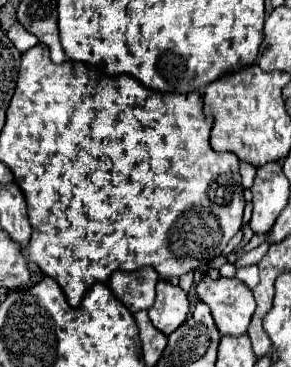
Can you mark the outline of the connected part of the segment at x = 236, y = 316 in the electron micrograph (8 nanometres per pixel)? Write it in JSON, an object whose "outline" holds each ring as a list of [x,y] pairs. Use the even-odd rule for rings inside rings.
{"outline":[[[202,276],[194,286],[194,294],[210,308],[222,336],[240,336],[246,332],[256,304],[252,290],[242,280]]]}

